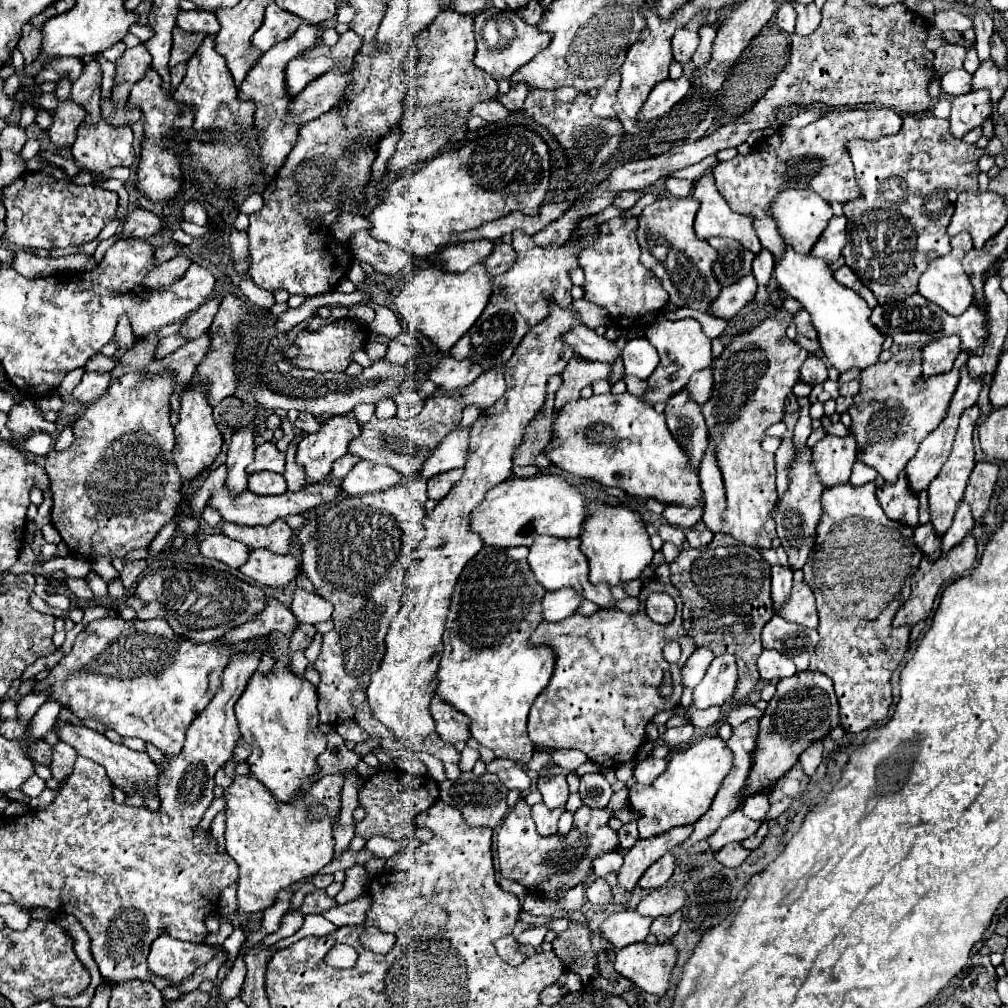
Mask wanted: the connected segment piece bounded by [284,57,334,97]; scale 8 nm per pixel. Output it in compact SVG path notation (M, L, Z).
M328 57L292 59L292 63L288 63L288 71L284 71L288 79L288 91L292 91L292 97L298 95L308 83L312 83L312 79L318 79L320 75L324 75L324 71L332 69L332 65L334 61Z

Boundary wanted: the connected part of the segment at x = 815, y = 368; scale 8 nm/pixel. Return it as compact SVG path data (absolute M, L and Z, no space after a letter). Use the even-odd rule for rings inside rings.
M808 355L808 359L800 367L800 379L808 385L824 383L828 379L828 367L824 365L824 361L820 357Z

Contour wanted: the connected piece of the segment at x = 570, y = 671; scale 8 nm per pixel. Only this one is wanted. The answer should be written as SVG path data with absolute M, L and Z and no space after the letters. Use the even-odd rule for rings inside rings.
M650 579L642 587L642 603L654 591L664 591L674 597L678 611L672 623L654 623L644 607L638 613L624 613L620 609L608 609L590 617L572 615L556 623L540 623L530 643L544 643L556 651L556 669L548 687L538 695L528 715L528 737L534 745L550 749L578 749L590 757L596 765L616 769L632 761L646 741L646 725L658 711L674 709L680 705L682 677L680 671L686 659L694 653L696 643L684 635L682 627L682 599L680 591L672 583ZM668 641L682 645L682 657L678 663L668 663L662 657L662 649ZM664 673L672 673L674 695L670 699L660 697L660 683Z

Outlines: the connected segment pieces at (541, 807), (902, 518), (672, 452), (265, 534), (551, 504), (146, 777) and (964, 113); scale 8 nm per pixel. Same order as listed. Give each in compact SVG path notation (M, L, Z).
M536 803L532 807L532 819L536 823L536 831L540 835L554 835L558 829L558 817L562 815L562 811L566 811L566 807L558 807L558 809L548 809L544 803Z
M904 473L898 475L896 483L886 483L878 489L878 501L890 519L896 519L912 529L918 525L918 497L908 489Z
M592 395L590 399L576 399L566 403L564 409L554 415L552 443L554 447L548 447L544 453L558 469L574 477L594 479L606 487L618 487L634 497L656 499L664 505L704 505L698 469L688 467L688 455L684 455L684 449L674 441L672 433L666 427L664 415L656 413L652 405L640 401L636 395Z
M274 521L266 527L244 527L236 523L224 523L224 535L230 539L242 541L250 551L254 549L268 549L278 555L290 553L290 543L294 539L294 531L286 525L286 521Z
M556 473L536 475L530 479L510 477L486 493L480 507L470 515L472 533L478 533L484 545L490 547L530 547L538 535L550 537L578 537L586 519L586 495L576 485L568 483Z
M56 719L54 731L58 735L58 741L68 743L70 747L76 749L78 755L102 765L108 771L108 777L112 779L112 783L116 787L122 787L126 793L130 791L132 785L138 785L140 789L148 787L148 791L154 793L154 795L158 793L158 767L144 751L132 751L132 749L128 749L128 747L124 747L120 743L108 741L98 731L92 731L92 729L84 727L84 725L74 725L74 723L68 723L68 721L62 721L62 719Z
M978 89L966 95L954 97L952 113L950 113L950 131L956 137L966 135L968 131L982 127L984 121L992 115L994 105L988 91Z

